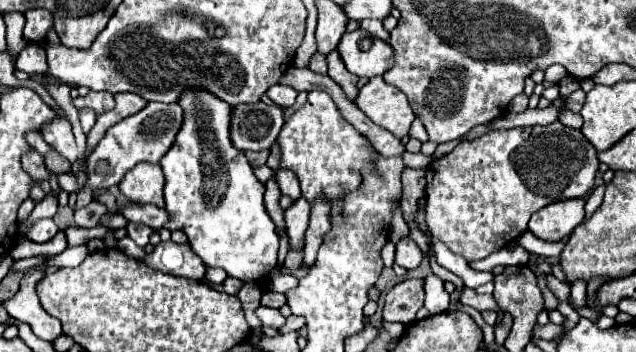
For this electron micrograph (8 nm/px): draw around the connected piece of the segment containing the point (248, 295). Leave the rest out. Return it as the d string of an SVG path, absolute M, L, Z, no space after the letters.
M244 283L237 297L241 301L245 318L251 329L261 327L262 323L255 315L255 309L261 305L262 291L260 287L255 283Z

